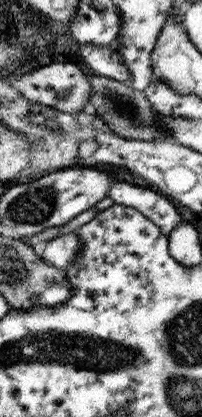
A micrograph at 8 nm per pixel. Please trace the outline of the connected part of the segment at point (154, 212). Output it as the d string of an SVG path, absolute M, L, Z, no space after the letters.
M117 181L115 185L112 185L108 197L111 197L115 204L133 207L144 216L150 217L155 224L162 228L167 237L175 226L183 223L173 200L159 191L154 192L149 188Z

